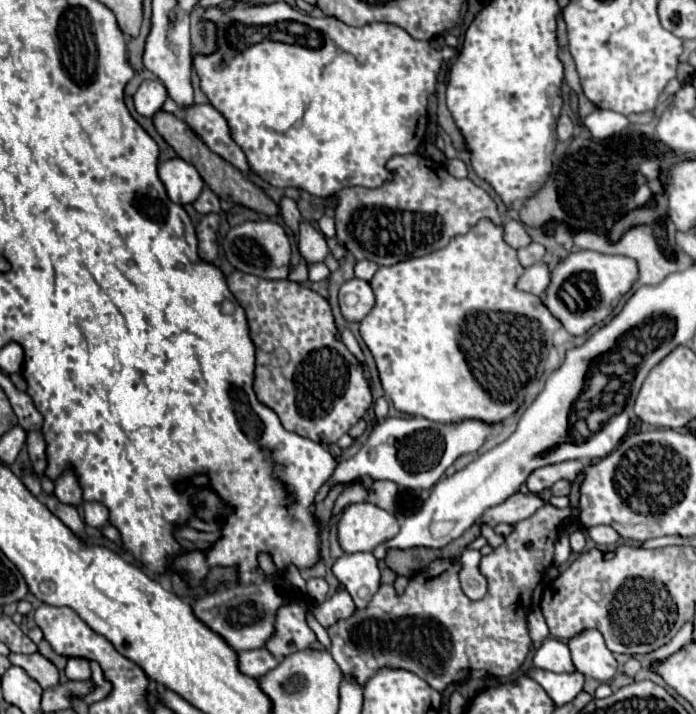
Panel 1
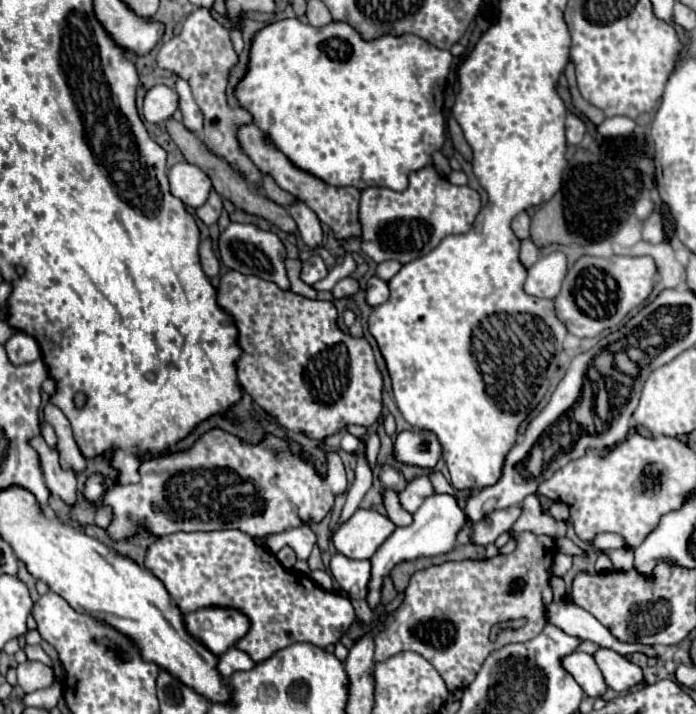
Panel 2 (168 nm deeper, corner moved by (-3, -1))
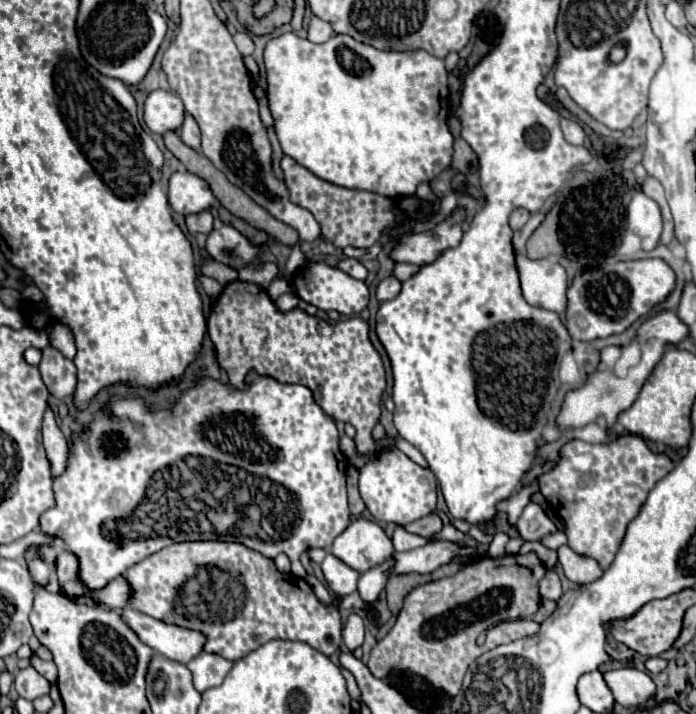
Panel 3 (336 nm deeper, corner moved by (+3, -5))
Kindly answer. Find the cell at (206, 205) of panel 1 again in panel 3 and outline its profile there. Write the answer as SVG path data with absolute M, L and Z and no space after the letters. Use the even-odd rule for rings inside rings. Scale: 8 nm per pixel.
M201 211L197 215L187 215L185 223L191 233L205 233L207 235L213 229L213 215L209 211Z

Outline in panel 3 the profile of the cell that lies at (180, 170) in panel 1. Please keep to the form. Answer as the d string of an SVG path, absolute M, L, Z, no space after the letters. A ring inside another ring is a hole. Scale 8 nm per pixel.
M173 173L169 179L169 205L181 215L201 213L211 207L213 193L209 185L193 173Z

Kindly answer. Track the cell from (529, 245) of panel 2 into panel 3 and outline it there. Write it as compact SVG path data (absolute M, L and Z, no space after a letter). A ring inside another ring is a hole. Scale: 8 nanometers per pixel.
M535 213L533 217L531 217L531 221L523 227L523 229L519 229L519 231L515 231L515 235L513 235L513 247L517 249L517 251L523 251L525 249L525 243L527 243L527 239L531 237L531 233L541 225L541 221L545 219L545 213Z

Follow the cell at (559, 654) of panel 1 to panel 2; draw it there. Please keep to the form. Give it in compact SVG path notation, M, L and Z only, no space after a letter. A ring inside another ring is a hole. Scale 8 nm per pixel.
M575 651L569 653L567 657L563 657L561 665L573 675L573 679L583 687L585 695L589 697L601 697L607 689L603 675L595 663L595 659L583 651Z

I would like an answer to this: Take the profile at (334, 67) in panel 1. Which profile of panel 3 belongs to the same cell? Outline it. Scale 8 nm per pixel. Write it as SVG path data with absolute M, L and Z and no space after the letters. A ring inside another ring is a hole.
M285 33L281 37L275 37L267 43L265 47L265 67L267 67L267 95L269 95L269 109L273 113L275 119L275 129L277 129L277 137L281 143L281 149L285 155L293 157L299 165L307 167L313 175L317 175L319 179L325 179L329 183L347 187L347 189L363 189L363 191L371 191L371 193L379 193L379 195L387 195L387 197L405 197L405 195L413 195L417 191L419 183L429 183L433 181L437 175L441 175L449 165L451 165L451 157L453 157L453 135L447 127L447 69L443 59L437 59L425 51L415 51L415 53L397 53L397 51L377 51L371 45L359 43L349 35L333 35L327 43L323 45L315 45L307 39L297 37L295 33Z

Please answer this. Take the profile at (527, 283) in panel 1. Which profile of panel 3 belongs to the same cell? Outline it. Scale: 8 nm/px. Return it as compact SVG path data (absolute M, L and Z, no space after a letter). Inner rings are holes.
M517 253L517 269L521 277L523 297L529 305L555 313L565 313L567 305L567 275L565 269L549 259L531 261Z

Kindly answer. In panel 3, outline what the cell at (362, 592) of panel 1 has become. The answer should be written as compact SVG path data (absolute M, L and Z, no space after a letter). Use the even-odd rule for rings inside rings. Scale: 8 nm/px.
M327 553L327 557L321 563L321 569L323 569L323 575L325 575L329 589L335 595L345 597L345 595L351 595L357 589L359 573L355 569L351 569L349 565L345 565L341 559L337 559L335 555Z

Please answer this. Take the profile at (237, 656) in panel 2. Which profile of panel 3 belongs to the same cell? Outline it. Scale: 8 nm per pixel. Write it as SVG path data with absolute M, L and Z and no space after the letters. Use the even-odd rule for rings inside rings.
M199 653L197 657L193 657L187 667L191 669L193 673L193 683L195 683L195 689L199 693L203 693L205 689L211 689L211 687L217 687L221 685L221 681L225 679L225 675L229 673L229 669L233 667L231 661L223 659L223 657L217 657L213 653Z

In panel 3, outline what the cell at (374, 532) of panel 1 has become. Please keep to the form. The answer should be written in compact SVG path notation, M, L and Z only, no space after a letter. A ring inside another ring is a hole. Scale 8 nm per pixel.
M353 519L351 525L333 541L331 553L351 569L365 573L393 555L393 543L385 531L367 519Z

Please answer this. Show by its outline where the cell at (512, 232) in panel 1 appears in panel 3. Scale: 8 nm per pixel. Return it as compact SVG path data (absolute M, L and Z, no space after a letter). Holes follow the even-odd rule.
M515 209L515 211L511 213L511 217L509 217L509 225L511 225L511 229L513 229L513 231L521 229L521 227L529 221L529 217L531 217L531 213L529 213L527 209Z

